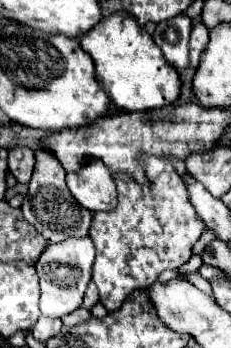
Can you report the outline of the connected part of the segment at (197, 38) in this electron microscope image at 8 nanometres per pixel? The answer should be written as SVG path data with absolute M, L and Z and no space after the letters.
M195 23L191 31L191 43L189 43L189 57L191 57L191 67L199 65L201 53L205 45L209 43L209 29L205 29L203 23Z

